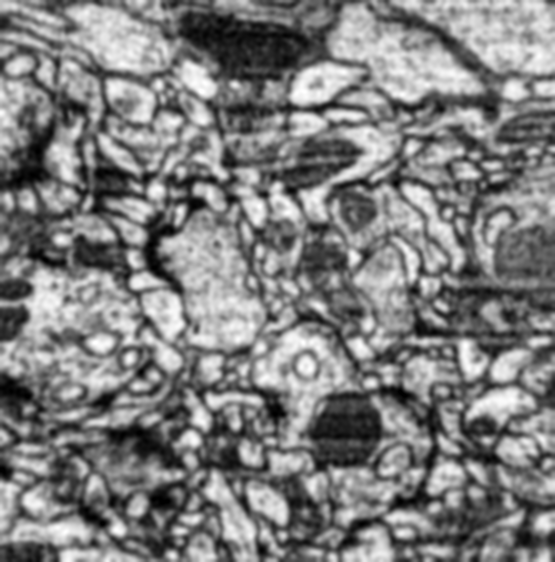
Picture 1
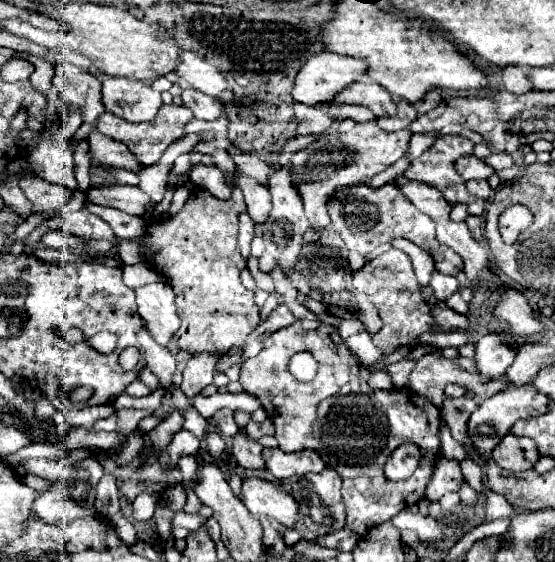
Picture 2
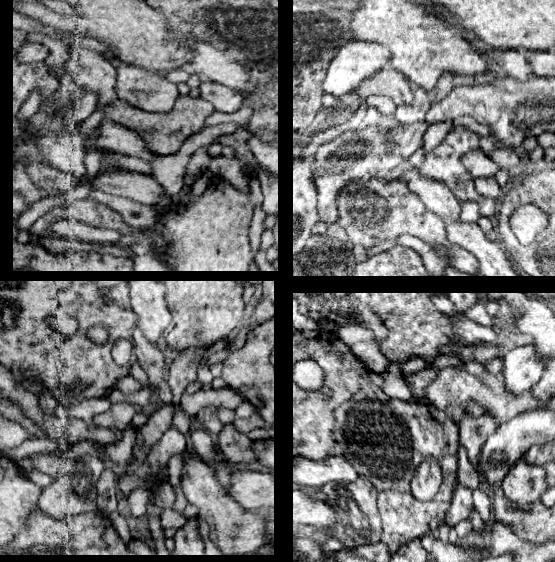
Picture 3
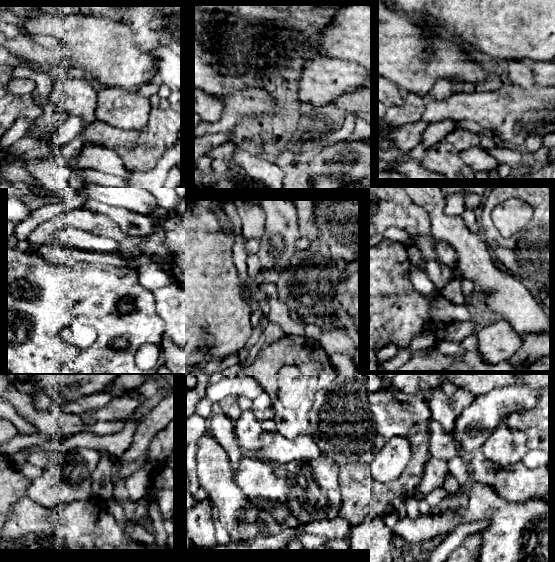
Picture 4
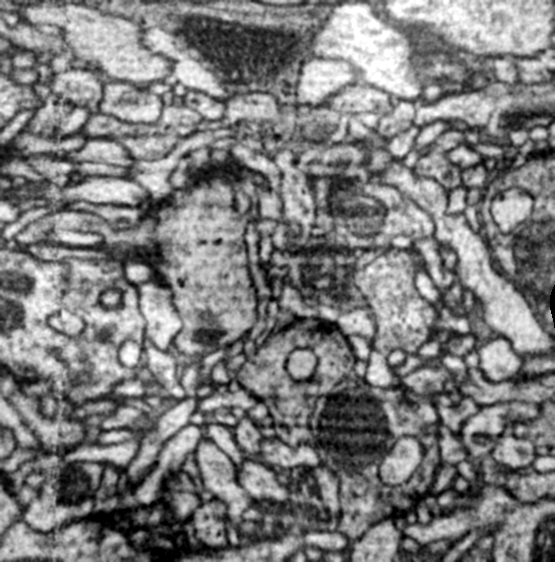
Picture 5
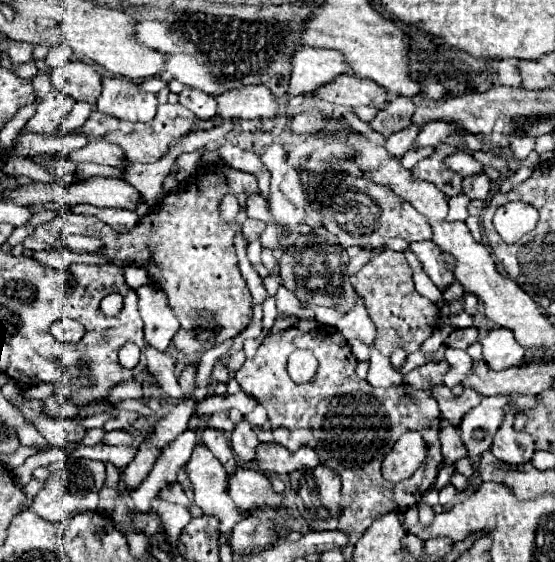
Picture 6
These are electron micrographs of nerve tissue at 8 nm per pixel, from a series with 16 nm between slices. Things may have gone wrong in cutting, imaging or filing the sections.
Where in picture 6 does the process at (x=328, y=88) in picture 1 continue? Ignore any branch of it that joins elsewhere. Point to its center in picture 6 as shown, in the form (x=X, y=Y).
(x=313, y=68)

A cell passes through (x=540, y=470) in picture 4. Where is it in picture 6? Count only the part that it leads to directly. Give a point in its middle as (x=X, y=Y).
(x=528, y=483)

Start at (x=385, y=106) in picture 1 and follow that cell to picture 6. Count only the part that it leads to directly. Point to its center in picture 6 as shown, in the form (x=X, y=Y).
(x=347, y=90)

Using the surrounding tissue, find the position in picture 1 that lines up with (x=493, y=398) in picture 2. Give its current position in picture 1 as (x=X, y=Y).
(x=481, y=397)

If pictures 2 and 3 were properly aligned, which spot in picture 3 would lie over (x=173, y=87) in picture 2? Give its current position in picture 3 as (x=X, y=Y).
(x=191, y=80)

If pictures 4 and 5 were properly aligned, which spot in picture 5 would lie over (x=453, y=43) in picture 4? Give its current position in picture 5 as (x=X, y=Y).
(x=442, y=46)

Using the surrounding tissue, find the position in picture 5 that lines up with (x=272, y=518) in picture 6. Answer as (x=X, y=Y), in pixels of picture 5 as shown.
(x=276, y=509)

